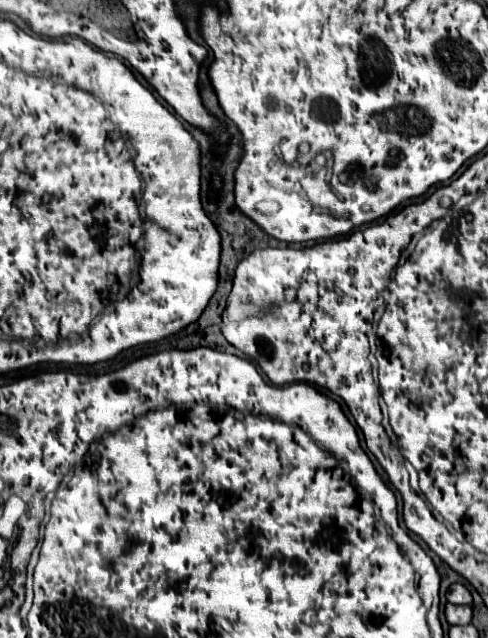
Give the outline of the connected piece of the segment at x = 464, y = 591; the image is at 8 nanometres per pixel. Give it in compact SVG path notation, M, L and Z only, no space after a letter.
M452 584L446 592L446 600L452 604L472 604L472 596L464 584Z

